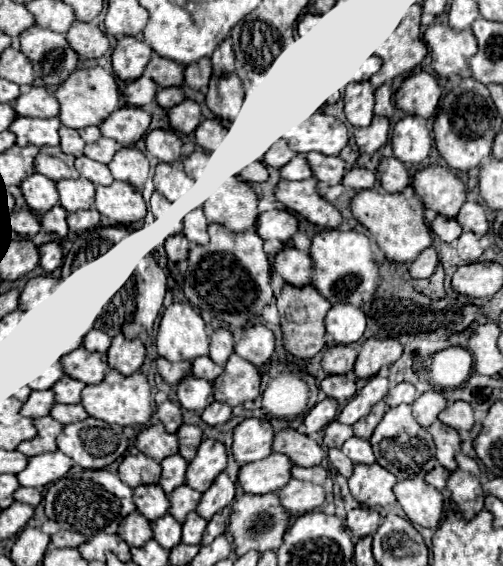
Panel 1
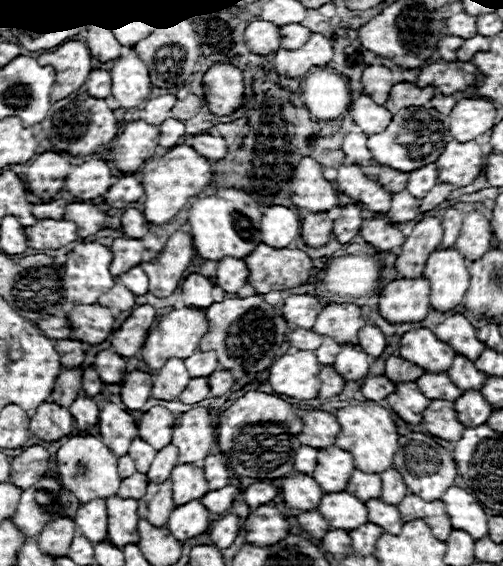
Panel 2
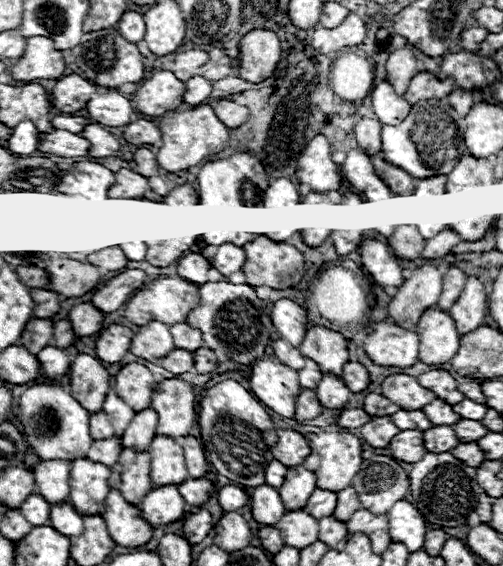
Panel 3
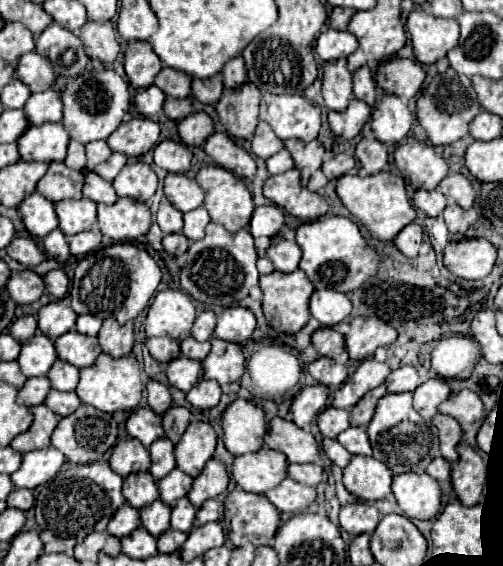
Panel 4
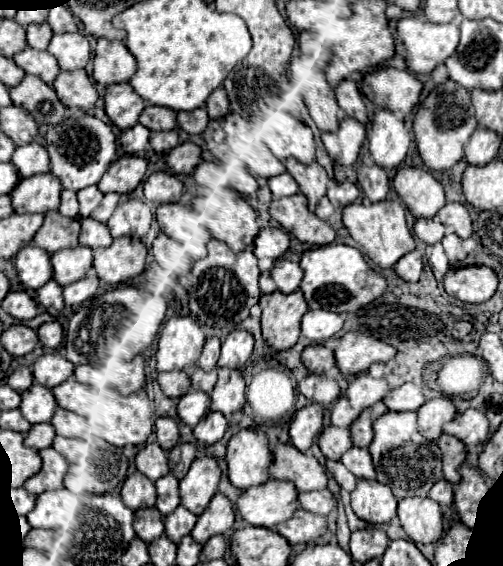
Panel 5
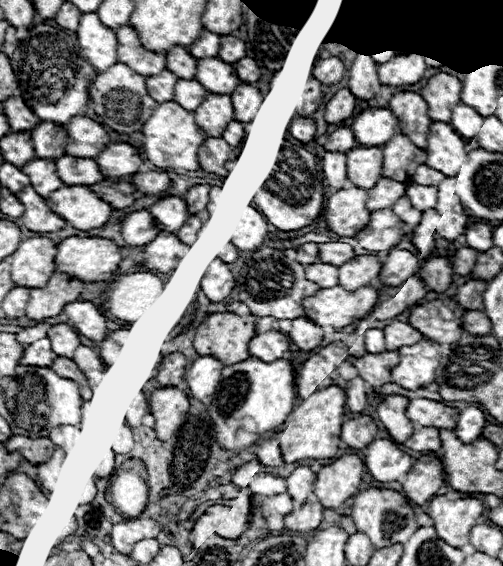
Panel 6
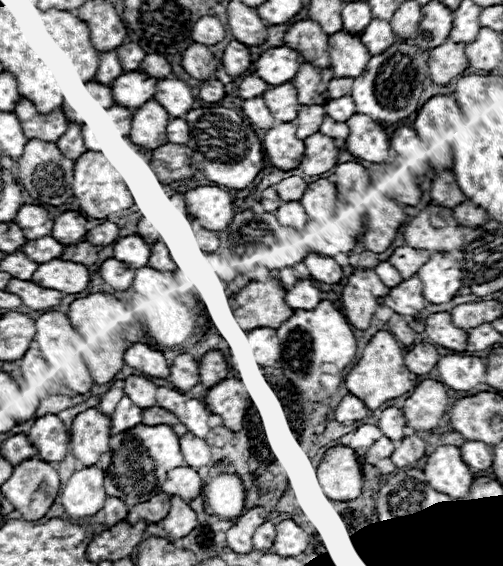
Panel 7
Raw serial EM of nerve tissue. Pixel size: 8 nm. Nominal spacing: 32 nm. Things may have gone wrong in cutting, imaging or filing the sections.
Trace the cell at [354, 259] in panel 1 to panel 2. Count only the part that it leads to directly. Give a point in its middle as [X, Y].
[227, 225]

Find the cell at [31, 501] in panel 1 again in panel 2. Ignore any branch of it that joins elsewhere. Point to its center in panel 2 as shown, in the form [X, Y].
[498, 524]

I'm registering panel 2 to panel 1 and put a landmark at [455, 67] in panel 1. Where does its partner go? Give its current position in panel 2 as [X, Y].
[30, 138]

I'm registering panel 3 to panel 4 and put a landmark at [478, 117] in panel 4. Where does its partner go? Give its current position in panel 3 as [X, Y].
[122, 32]

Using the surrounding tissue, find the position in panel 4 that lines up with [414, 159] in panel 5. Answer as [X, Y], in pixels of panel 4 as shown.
[417, 135]

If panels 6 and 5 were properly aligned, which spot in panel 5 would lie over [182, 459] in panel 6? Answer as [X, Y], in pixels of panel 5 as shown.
[409, 328]

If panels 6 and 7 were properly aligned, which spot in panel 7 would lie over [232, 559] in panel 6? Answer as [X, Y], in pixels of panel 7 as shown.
[366, 514]

